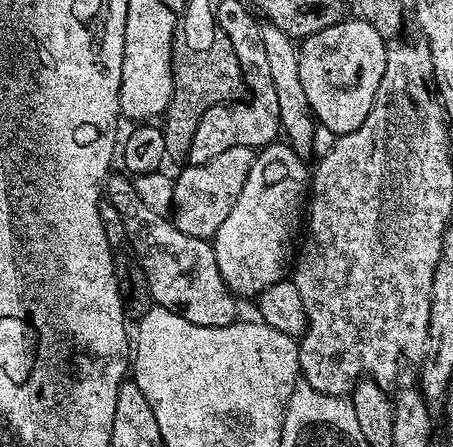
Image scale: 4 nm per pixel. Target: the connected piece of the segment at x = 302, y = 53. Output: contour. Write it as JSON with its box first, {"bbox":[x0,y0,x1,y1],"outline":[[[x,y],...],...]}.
{"bbox":[298,19,387,135],"outline":[[[345,19],[336,25],[326,27],[322,31],[312,33],[299,42],[298,72],[301,76],[302,86],[305,87],[306,96],[310,101],[312,113],[319,124],[337,135],[343,135],[362,127],[366,115],[376,98],[378,83],[382,83],[383,68],[387,61],[387,48],[385,38],[370,27],[362,19]]]}

